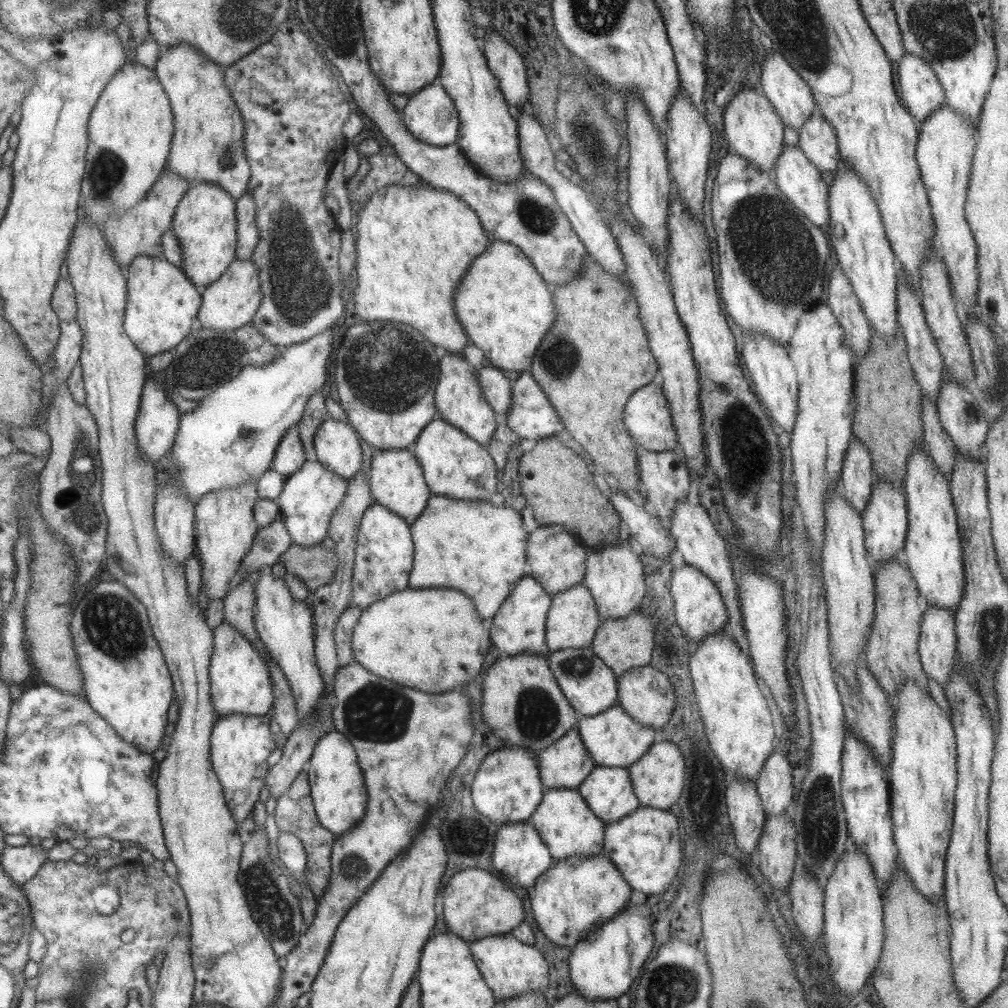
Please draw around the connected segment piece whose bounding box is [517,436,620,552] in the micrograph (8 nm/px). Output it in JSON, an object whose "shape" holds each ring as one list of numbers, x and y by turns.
{"shape":[[548,436,537,441,531,451,523,452,517,463,517,478,521,496,532,508,538,526,562,525,587,551,597,552,620,542,618,512,593,483,589,468,561,439]]}

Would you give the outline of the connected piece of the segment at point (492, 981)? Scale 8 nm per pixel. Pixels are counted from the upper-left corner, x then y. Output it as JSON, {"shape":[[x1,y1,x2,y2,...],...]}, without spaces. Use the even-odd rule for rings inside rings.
{"shape":[[510,933,486,936,469,942,470,953,485,985,497,1003,505,998,515,998,531,992,545,992,549,984,547,962,533,945,523,944]]}

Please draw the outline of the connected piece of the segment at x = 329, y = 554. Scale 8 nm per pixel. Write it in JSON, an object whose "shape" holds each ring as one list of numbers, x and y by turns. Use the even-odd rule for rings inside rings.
{"shape":[[291,543,287,550,281,554,279,561,283,564,285,572,298,576,310,592,320,586,329,584,338,565,336,552,333,549,326,548,324,543,310,547]]}

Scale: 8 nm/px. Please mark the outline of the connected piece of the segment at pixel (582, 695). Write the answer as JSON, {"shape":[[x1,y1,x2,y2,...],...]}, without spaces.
{"shape":[[590,647,550,651,546,654,546,661,563,696,575,712,585,717,595,716,617,704,617,678,613,676,613,671,593,654]]}

